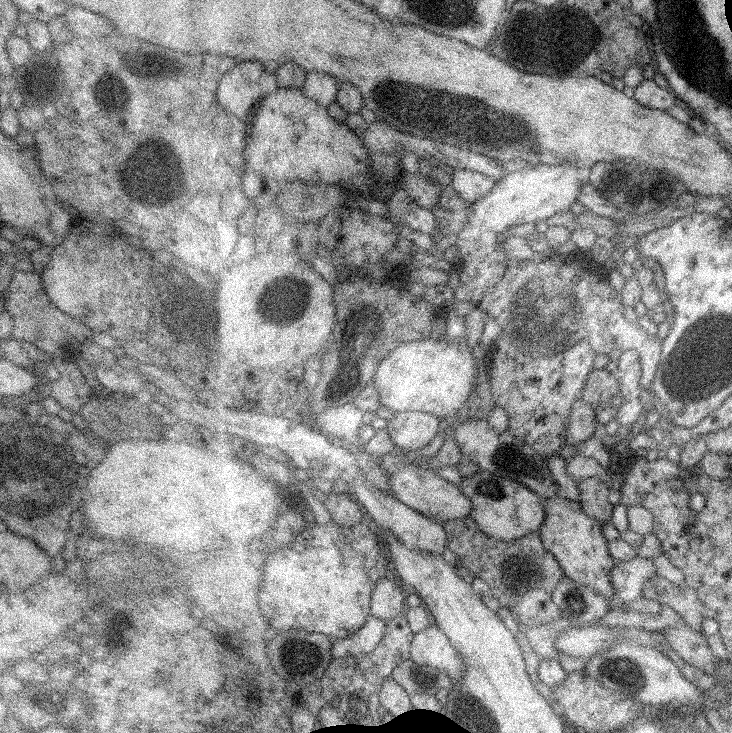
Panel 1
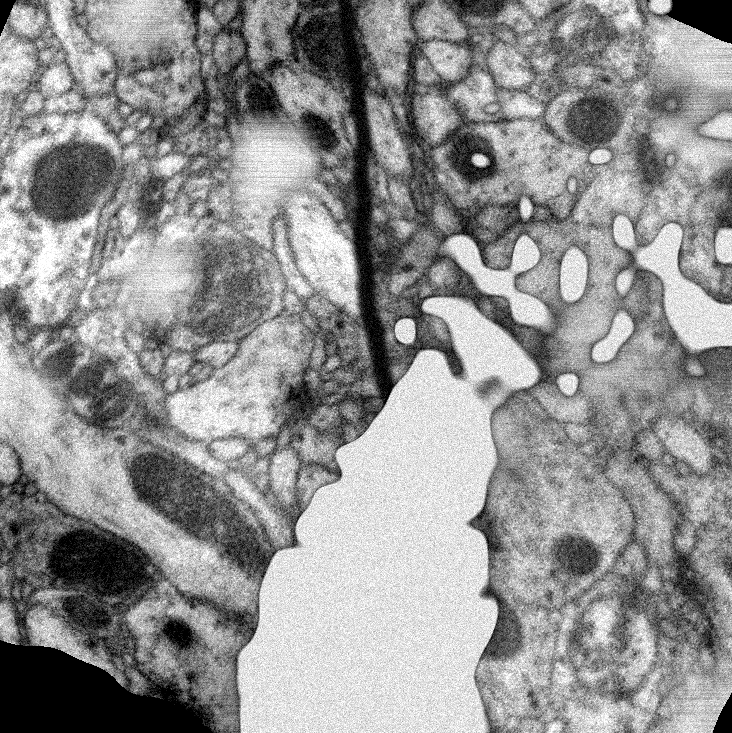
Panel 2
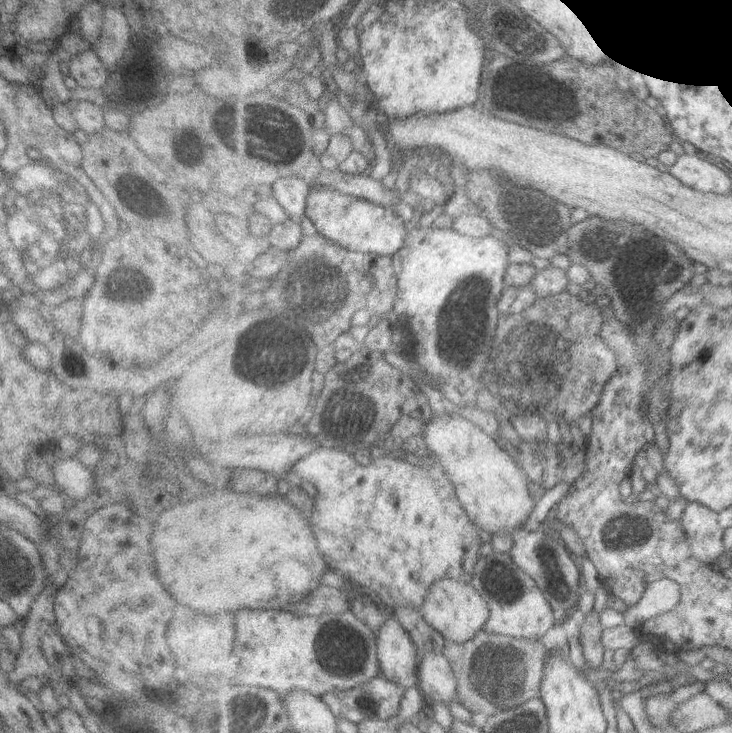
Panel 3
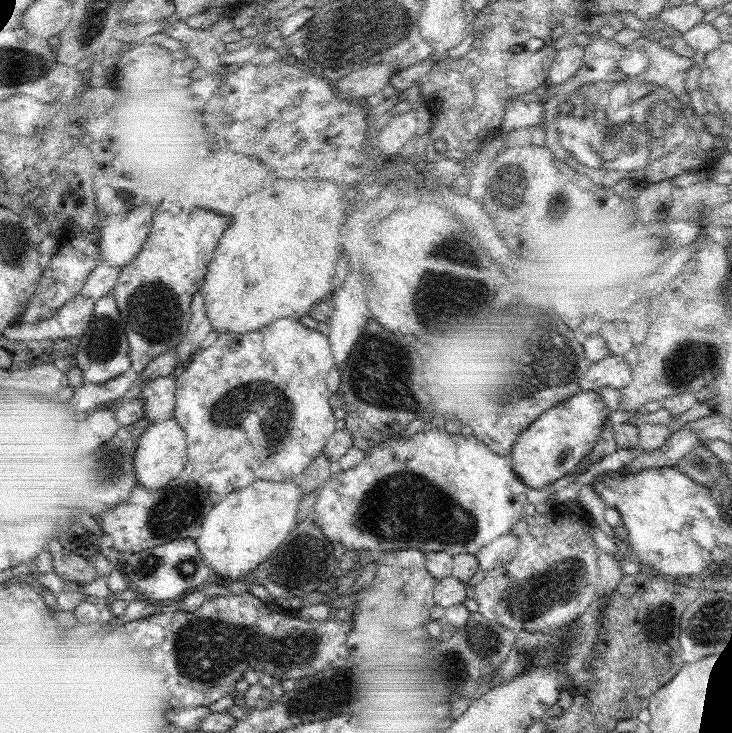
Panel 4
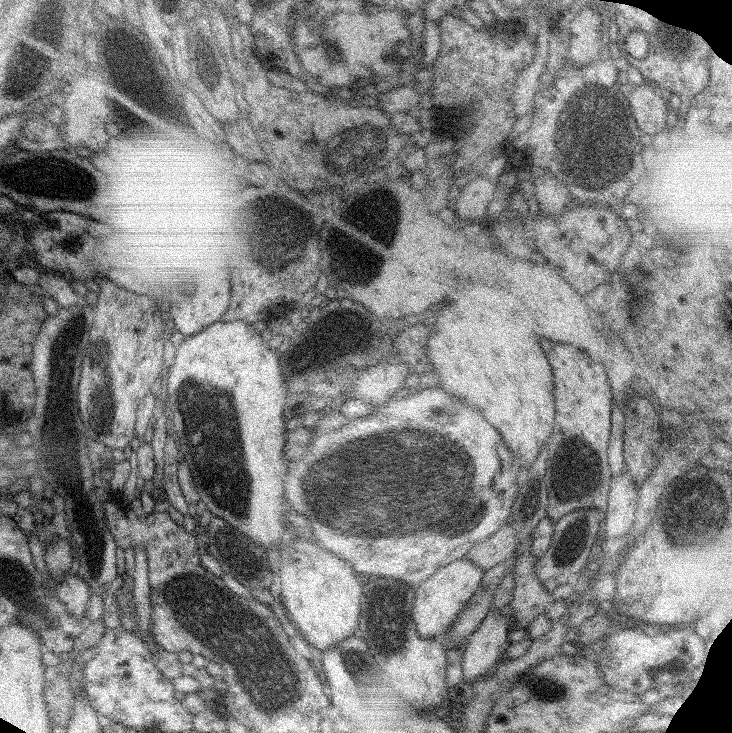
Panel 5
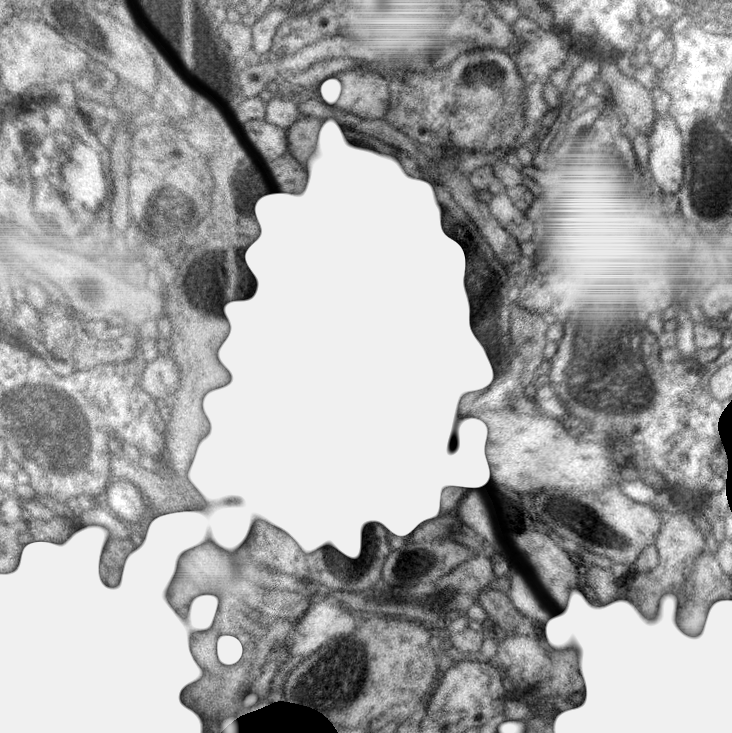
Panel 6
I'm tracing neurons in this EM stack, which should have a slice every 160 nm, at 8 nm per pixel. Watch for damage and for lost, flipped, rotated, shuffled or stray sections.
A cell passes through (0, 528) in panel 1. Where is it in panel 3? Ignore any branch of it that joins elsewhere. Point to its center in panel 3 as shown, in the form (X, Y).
(4, 563)

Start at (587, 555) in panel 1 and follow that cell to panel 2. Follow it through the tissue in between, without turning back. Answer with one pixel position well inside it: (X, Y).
(270, 1)

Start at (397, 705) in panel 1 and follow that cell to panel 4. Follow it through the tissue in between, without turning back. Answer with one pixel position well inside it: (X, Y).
(120, 238)

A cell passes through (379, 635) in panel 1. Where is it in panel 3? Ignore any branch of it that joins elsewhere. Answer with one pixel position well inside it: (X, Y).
(381, 700)

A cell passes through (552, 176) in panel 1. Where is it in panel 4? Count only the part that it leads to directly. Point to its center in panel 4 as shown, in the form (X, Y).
(437, 492)

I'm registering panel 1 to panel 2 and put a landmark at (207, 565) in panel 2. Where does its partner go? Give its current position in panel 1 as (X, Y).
(440, 79)

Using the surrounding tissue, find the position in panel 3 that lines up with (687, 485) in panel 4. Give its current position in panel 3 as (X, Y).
(377, 89)

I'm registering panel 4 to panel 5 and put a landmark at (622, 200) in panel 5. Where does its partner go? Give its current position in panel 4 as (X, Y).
(278, 66)

